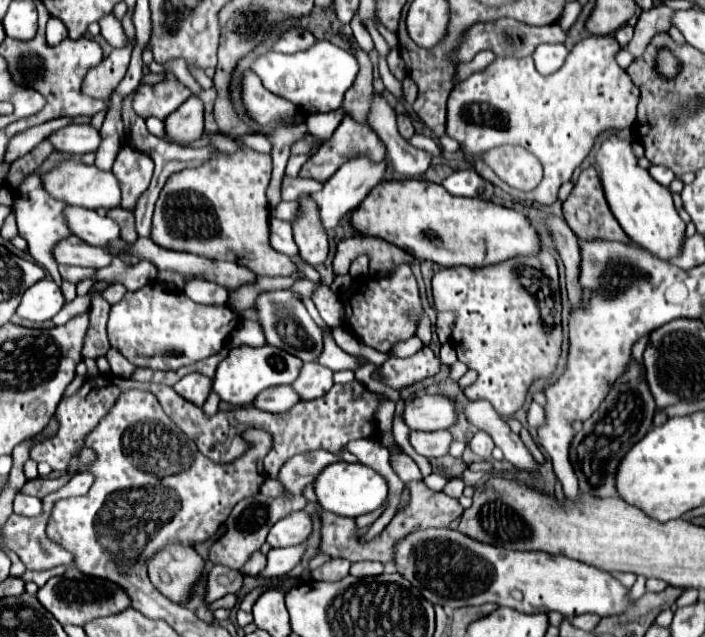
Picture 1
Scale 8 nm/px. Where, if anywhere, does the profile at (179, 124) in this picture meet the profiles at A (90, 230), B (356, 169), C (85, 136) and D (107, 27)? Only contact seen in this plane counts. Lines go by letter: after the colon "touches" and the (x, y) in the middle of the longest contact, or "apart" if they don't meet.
A: apart
B: apart
C: apart
D: apart

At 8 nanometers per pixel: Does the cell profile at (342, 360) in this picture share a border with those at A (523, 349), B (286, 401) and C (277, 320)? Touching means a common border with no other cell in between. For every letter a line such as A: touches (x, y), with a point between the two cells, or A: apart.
A: apart
B: apart
C: touches (322, 347)

